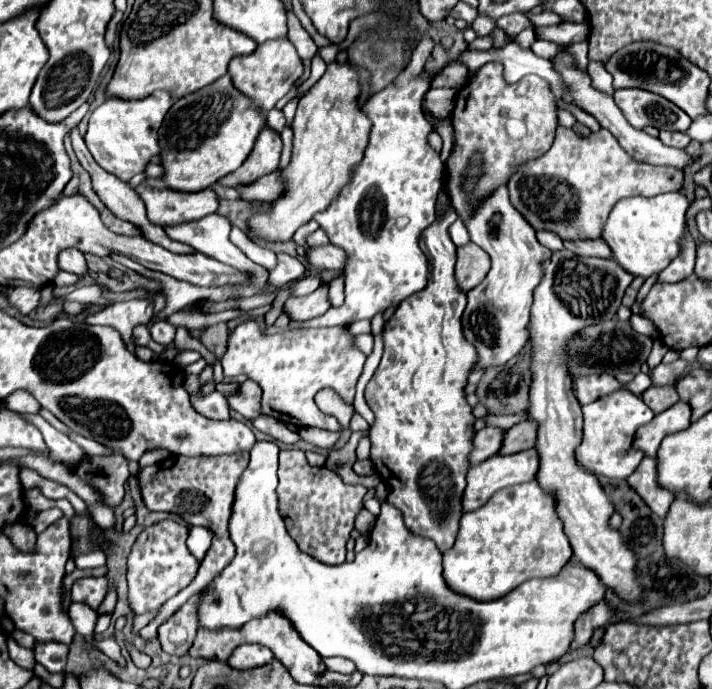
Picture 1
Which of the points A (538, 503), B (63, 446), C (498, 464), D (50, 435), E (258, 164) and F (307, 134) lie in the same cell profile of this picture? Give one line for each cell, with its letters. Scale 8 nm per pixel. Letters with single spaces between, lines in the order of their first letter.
A
B D
C
E
F

